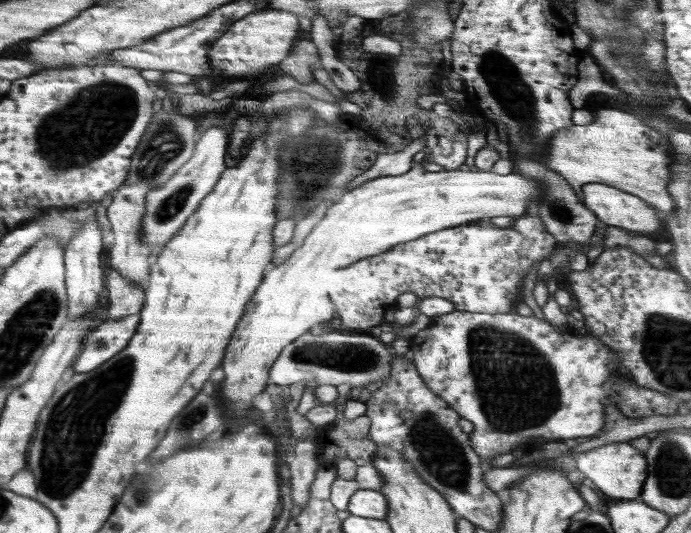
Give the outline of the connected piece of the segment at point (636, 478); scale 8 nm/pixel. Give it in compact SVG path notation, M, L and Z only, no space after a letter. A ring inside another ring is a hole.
M629 441L611 442L588 452L583 452L576 458L576 468L594 482L594 486L610 496L622 500L637 499L641 496L647 473L647 460L645 456L634 448Z

